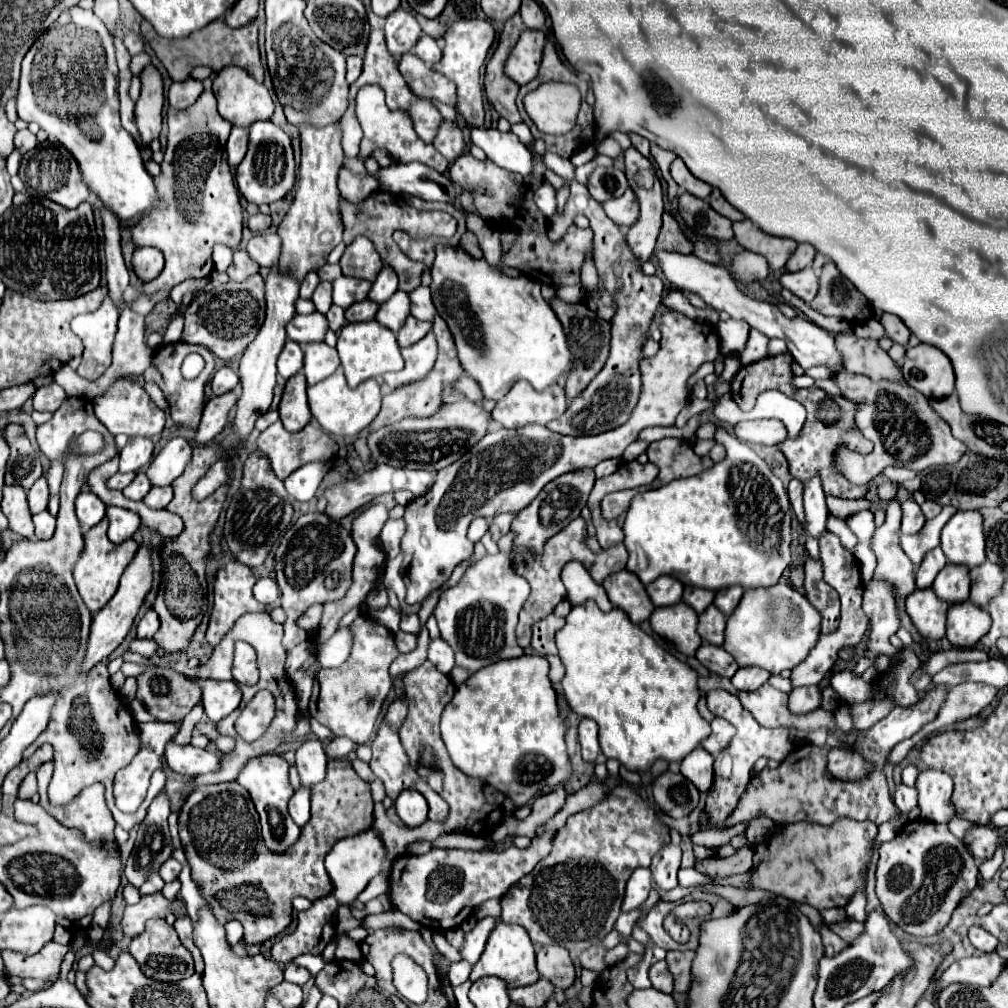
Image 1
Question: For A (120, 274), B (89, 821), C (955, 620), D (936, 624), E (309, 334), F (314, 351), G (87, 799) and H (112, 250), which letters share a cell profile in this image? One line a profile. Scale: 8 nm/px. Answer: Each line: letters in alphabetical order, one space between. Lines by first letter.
A H
B G
C
D
E
F

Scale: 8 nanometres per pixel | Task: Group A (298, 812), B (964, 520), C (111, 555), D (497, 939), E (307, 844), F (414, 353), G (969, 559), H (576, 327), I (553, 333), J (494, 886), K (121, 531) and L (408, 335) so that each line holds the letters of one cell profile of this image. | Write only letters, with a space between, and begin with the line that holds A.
A
B G
C
D
E
F
H
I
J
K
L

